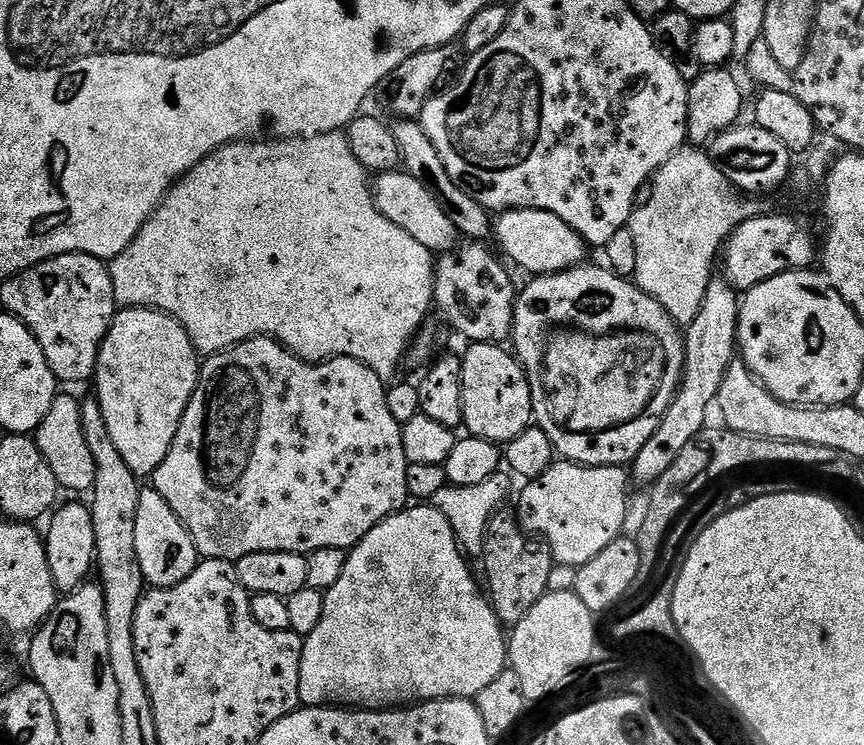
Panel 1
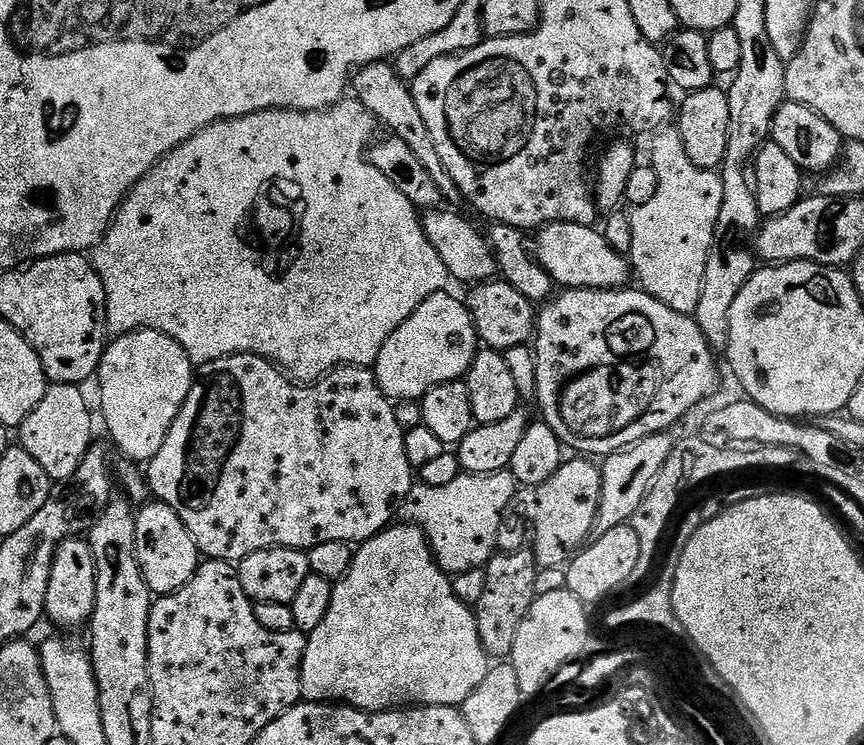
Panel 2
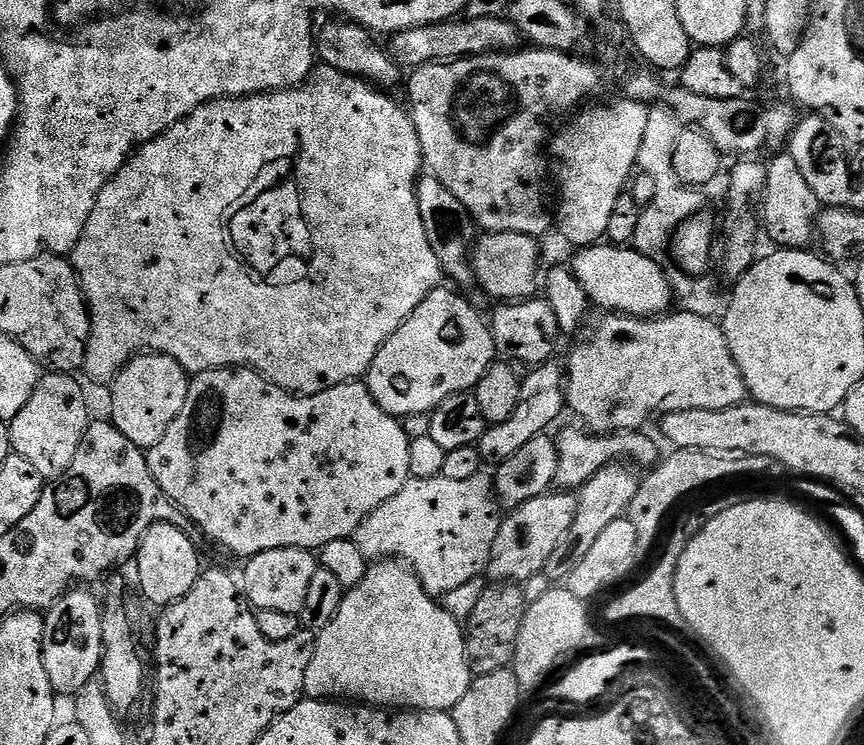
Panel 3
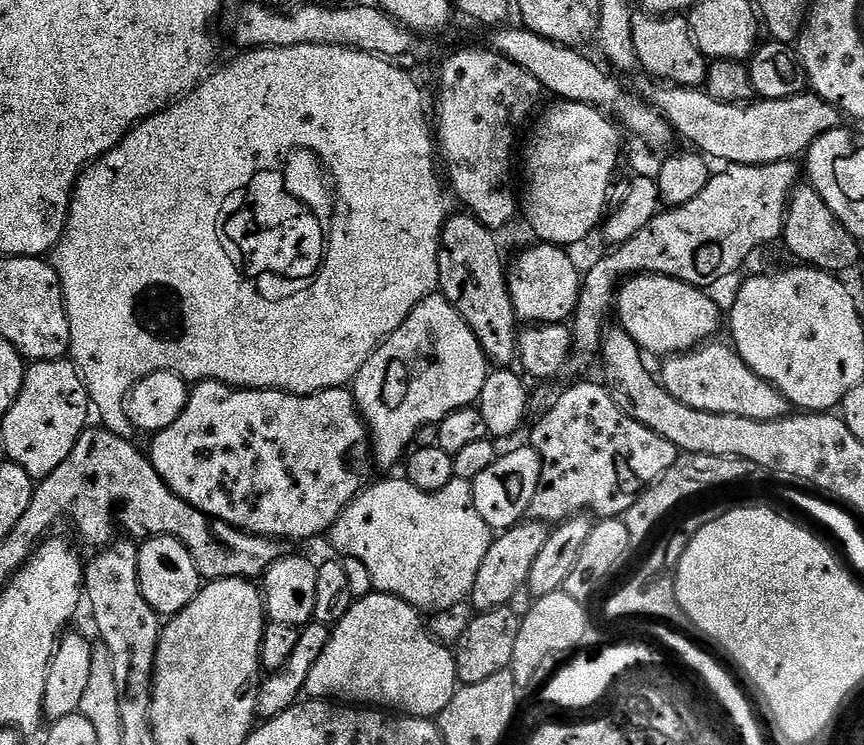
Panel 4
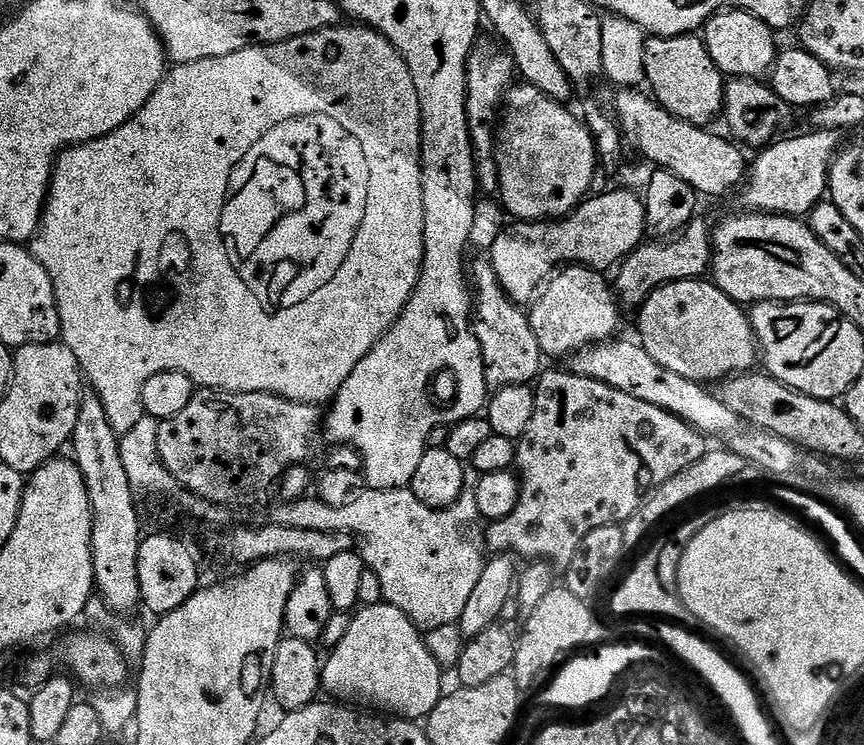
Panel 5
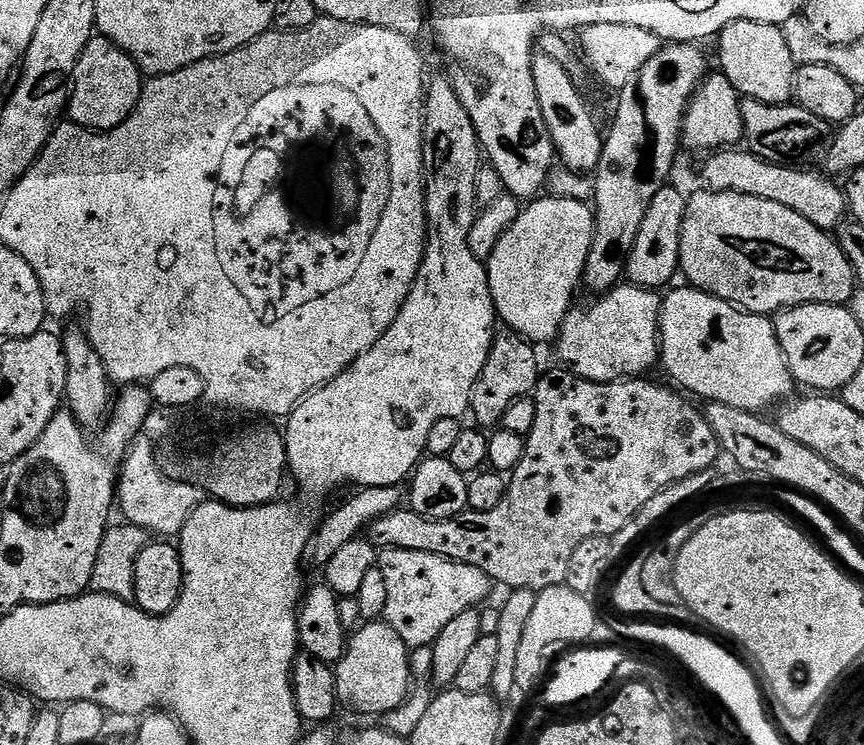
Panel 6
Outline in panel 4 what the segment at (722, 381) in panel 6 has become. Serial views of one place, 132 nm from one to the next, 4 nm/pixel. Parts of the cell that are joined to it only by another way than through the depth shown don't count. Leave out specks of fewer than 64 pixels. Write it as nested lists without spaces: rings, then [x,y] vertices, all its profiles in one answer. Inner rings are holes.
[[[637,274],[621,283],[616,298],[615,315],[620,315],[619,327],[634,338],[645,353],[667,358],[691,352],[711,341],[720,328],[720,308],[702,288],[695,288],[669,276]]]

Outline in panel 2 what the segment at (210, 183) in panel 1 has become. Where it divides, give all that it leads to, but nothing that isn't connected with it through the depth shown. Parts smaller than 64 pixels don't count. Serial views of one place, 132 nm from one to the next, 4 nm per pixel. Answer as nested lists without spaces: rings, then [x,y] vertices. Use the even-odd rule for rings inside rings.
[[[345,98],[339,100],[331,108],[323,108],[321,112],[295,112],[289,108],[271,108],[254,114],[236,116],[233,120],[219,120],[217,124],[206,126],[198,134],[194,134],[186,142],[182,142],[182,146],[178,146],[173,152],[166,154],[128,192],[127,198],[120,203],[120,208],[116,211],[116,217],[112,220],[111,226],[108,227],[107,234],[90,252],[94,270],[98,274],[98,278],[102,278],[102,286],[106,290],[106,314],[108,315],[109,333],[113,337],[117,337],[124,336],[127,332],[137,332],[140,328],[158,330],[162,334],[174,338],[174,342],[178,342],[178,346],[182,346],[182,350],[186,350],[186,354],[191,358],[193,365],[196,366],[209,364],[218,358],[237,356],[248,352],[251,356],[261,356],[271,360],[273,364],[283,369],[289,377],[300,382],[315,382],[341,366],[372,368],[376,363],[378,354],[382,354],[382,346],[386,346],[386,338],[390,338],[390,334],[394,334],[394,330],[398,330],[398,326],[402,326],[402,322],[406,322],[406,318],[410,318],[410,314],[414,314],[414,310],[418,310],[418,306],[422,306],[422,302],[426,302],[426,298],[445,291],[449,287],[448,284],[450,284],[446,266],[442,262],[442,258],[438,258],[438,250],[434,250],[434,246],[430,246],[430,238],[426,238],[421,213],[412,205],[410,198],[406,198],[406,194],[401,194],[395,188],[394,182],[390,182],[390,178],[386,178],[386,174],[374,170],[374,166],[368,160],[366,153],[377,135],[377,133],[375,134],[376,128],[378,129],[378,122],[372,117],[370,110],[366,110],[366,106],[362,106],[360,101],[355,98]]]

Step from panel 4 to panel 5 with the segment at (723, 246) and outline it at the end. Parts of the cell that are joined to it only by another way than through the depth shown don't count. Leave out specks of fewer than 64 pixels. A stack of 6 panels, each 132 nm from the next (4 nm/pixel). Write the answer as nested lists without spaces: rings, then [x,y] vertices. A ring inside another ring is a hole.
[[[822,128],[811,130],[805,136],[792,136],[781,138],[768,145],[767,148],[755,153],[756,161],[751,161],[746,172],[746,183],[743,185],[744,208],[753,212],[770,212],[773,216],[807,217],[814,210],[814,206],[825,199],[828,192],[828,175],[832,169],[832,162],[837,152],[841,151],[842,138],[839,131]],[[694,218],[675,237],[664,238],[659,242],[644,242],[628,256],[624,257],[615,269],[614,291],[620,301],[621,309],[639,309],[648,295],[661,288],[663,284],[673,284],[683,280],[694,280],[703,277],[709,271],[713,249],[710,247],[710,225]]]

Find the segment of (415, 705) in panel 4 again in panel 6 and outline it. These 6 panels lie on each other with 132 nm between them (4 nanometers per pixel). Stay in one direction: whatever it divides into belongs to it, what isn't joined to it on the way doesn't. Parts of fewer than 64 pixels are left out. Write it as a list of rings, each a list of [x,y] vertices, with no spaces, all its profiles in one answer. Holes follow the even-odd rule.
[[[368,622],[351,633],[344,649],[344,656],[335,665],[336,698],[341,705],[352,704],[356,712],[364,716],[380,718],[387,711],[393,710],[404,701],[404,688],[410,686],[410,676],[414,673],[414,666],[410,657],[410,649],[402,638],[386,622]]]

